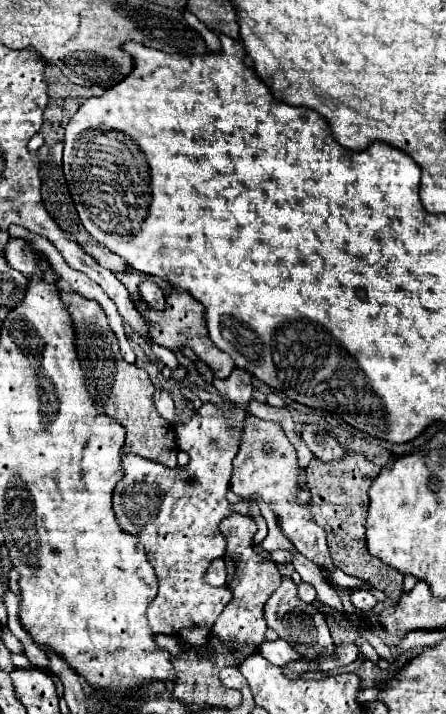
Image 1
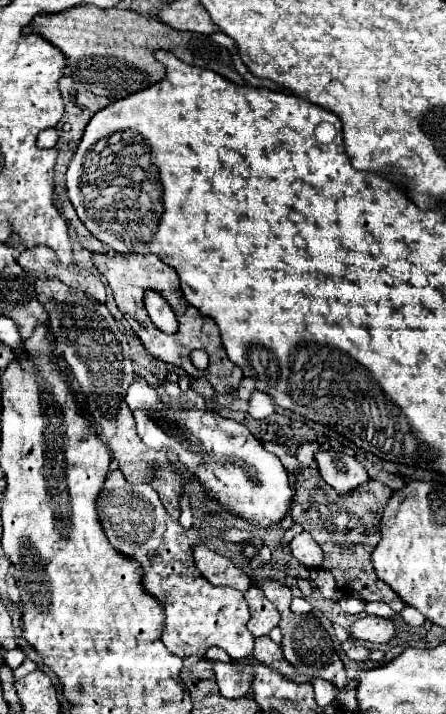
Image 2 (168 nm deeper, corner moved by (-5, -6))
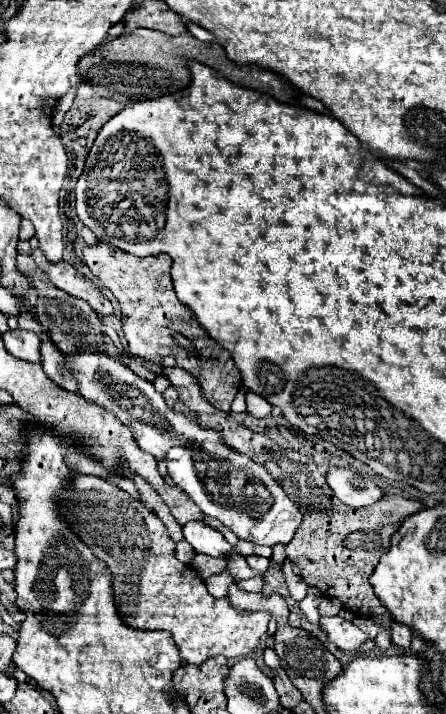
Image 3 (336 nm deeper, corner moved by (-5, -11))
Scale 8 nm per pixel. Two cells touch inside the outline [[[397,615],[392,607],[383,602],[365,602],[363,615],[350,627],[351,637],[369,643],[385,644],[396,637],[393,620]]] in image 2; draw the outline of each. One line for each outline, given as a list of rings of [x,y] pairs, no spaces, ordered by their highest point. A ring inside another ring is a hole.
[[[365,602],[363,615],[376,616],[388,622],[393,622],[398,613],[393,611],[392,607],[389,607],[389,605],[383,602]]]
[[[361,615],[350,627],[353,639],[360,639],[361,641],[368,641],[374,644],[385,644],[393,640],[396,637],[395,629],[393,622],[366,615]]]

